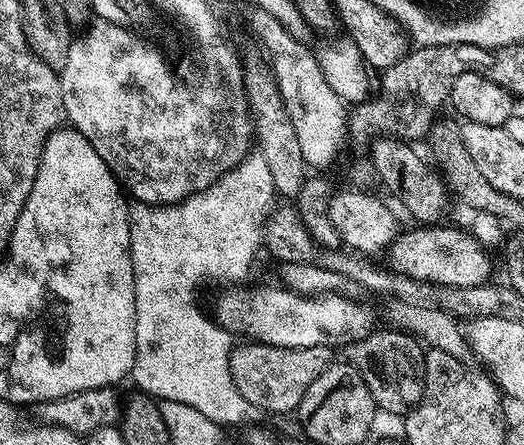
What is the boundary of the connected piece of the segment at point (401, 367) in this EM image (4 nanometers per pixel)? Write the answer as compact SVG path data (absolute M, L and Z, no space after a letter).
M373 329L367 335L349 342L346 350L347 362L366 381L381 412L389 411L392 415L407 416L408 412L420 402L424 392L424 352L419 339L406 331Z

